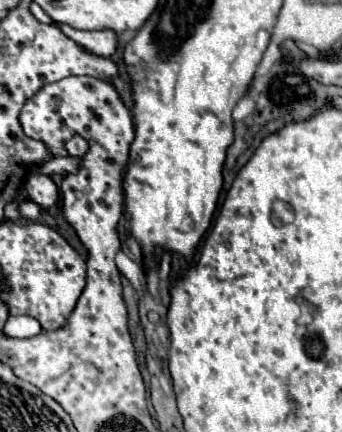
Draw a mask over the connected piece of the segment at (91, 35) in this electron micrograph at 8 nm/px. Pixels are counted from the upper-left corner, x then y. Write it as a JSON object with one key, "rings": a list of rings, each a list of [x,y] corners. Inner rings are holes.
{"rings":[[[60,26],[62,32],[72,38],[78,46],[82,46],[84,50],[88,50],[90,54],[96,56],[104,56],[110,58],[116,50],[116,34],[112,30],[96,30],[96,32],[82,32],[82,30],[74,30],[70,26]]]}

